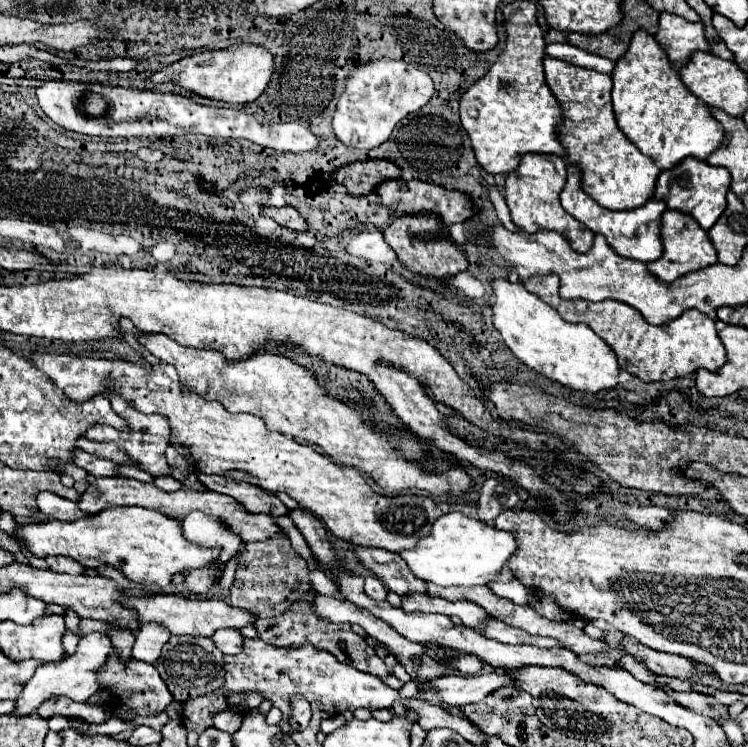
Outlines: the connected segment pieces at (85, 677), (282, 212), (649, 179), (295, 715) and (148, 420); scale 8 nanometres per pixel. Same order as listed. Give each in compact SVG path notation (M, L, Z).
M93 632L93 634L83 636L75 654L67 656L65 660L61 660L57 664L51 662L51 664L43 664L43 666L37 668L37 672L25 684L21 696L17 698L15 712L19 712L21 716L33 714L51 696L67 696L67 698L71 698L75 702L85 702L91 694L95 694L99 690L99 686L97 686L97 670L101 670L101 666L107 664L111 650L113 650L113 644L105 634Z
M265 206L263 214L269 216L269 218L273 218L281 226L287 226L287 228L293 228L293 230L307 230L305 220L301 218L301 214L293 206L281 206L281 208L277 208L277 206Z
M551 56L543 58L543 66L547 84L563 110L563 126L559 136L567 148L567 160L581 168L583 190L609 210L631 210L651 200L661 168L617 126L611 106L611 76L573 66Z
M299 696L299 698L291 698L291 706L293 706L293 712L291 712L291 726L293 726L295 730L307 728L309 718L311 718L309 702Z
M105 394L113 406L113 410L125 418L127 428L125 430L113 430L113 426L93 426L93 430L89 430L89 434L85 434L87 440L91 442L113 442L119 448L125 448L127 456L133 460L133 466L139 470L149 472L151 476L167 476L171 474L171 466L167 464L165 458L165 448L169 446L169 420L161 418L161 414L141 414L135 406L129 406L129 402L125 402L125 398L121 398L121 394Z

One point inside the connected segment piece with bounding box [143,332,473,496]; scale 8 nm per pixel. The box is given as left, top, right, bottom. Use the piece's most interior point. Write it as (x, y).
(286, 396)

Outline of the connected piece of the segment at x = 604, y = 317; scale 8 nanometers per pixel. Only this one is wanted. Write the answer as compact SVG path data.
M555 274L547 276L531 276L523 280L525 288L539 296L543 302L553 306L565 322L585 322L593 332L597 332L615 352L619 366L629 374L641 378L643 382L657 380L673 380L687 374L693 374L697 368L705 368L717 372L725 364L725 346L719 340L715 320L699 310L687 310L679 318L651 326L645 322L637 310L625 302L617 300L563 300L559 296L559 278Z

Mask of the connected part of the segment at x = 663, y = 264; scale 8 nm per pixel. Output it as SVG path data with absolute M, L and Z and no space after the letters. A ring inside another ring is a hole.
M665 210L661 218L661 242L663 242L663 256L655 262L647 262L647 268L663 282L673 282L675 278L681 278L683 274L707 268L709 264L717 262L717 252L707 232L701 230L701 226L697 226L697 222L693 222L693 218L685 216L683 212Z

